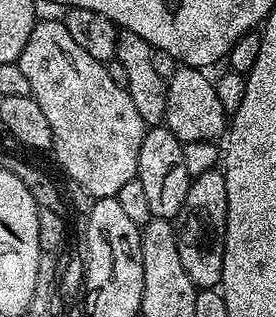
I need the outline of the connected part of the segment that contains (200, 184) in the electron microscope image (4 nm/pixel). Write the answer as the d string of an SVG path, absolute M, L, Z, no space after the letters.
M222 170L201 173L192 178L189 193L185 193L185 205L173 220L177 237L177 253L189 281L197 289L215 289L223 282L223 254L225 253L225 229L227 228L227 194Z

